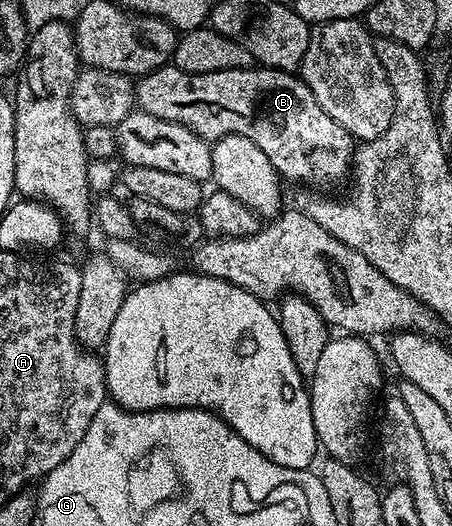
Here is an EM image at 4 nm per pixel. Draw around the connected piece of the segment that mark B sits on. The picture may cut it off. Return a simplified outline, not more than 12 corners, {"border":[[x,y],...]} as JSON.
{"border":[[298,74],[138,80],[138,110],[249,137],[284,180],[348,178],[353,140]]}

